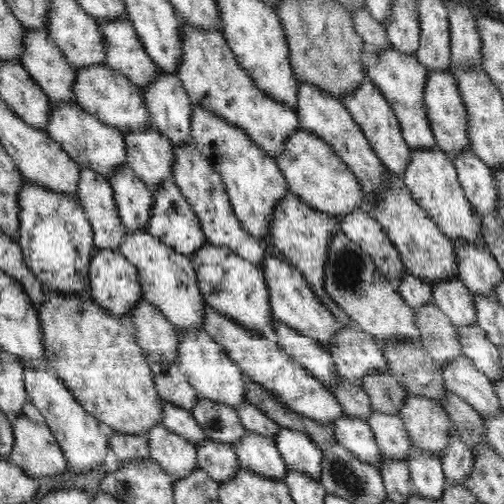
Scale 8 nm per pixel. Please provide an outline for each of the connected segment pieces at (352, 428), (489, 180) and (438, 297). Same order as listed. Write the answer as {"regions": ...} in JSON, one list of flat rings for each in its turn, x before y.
{"regions":[[[345,414,336,418,331,426,338,444,347,448,358,460,377,469,382,468,384,462,382,449,378,447,372,427,365,420]],[[472,150,452,156,456,174,478,216,498,217,498,187,490,167]],[[459,279,432,283,434,305,454,326,478,326,475,296]]]}

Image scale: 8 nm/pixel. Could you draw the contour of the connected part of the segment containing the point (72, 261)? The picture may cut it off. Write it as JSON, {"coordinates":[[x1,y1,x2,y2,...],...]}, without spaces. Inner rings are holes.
{"coordinates":[[24,180,18,192,20,207,20,239,25,264,37,277,44,290,58,294,75,294,90,297,89,273,95,246,86,211,79,198,62,192,54,192,38,184]]}

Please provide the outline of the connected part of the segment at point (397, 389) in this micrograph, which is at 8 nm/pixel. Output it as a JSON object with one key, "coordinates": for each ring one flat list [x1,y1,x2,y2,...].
{"coordinates":[[389,373,366,376,362,388,370,397,372,408,382,414,400,414,400,408,409,394]]}

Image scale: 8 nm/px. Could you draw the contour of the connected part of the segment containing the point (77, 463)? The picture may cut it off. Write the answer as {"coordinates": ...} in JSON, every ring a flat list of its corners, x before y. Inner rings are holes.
{"coordinates":[[24,366,25,388,28,400,38,408,45,418,50,431,60,443,72,473,90,472,104,464,106,453,110,450,110,439,100,430,95,416,88,414,75,396,62,383,57,373,50,370]]}

